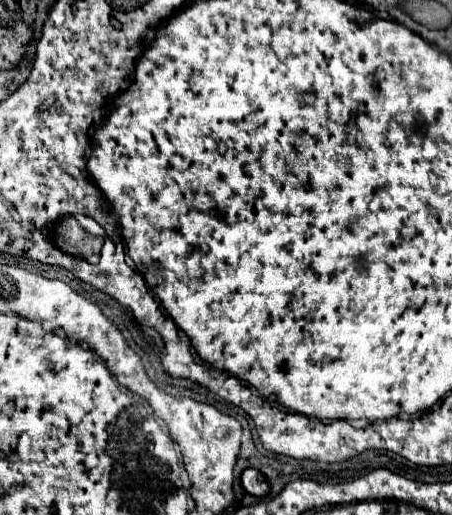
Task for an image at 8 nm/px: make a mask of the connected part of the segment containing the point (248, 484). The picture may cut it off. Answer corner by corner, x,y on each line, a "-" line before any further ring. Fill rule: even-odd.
245,469
241,475
241,483
247,493
257,495
257,497
263,497
269,491
269,483
267,483
265,475
257,469

